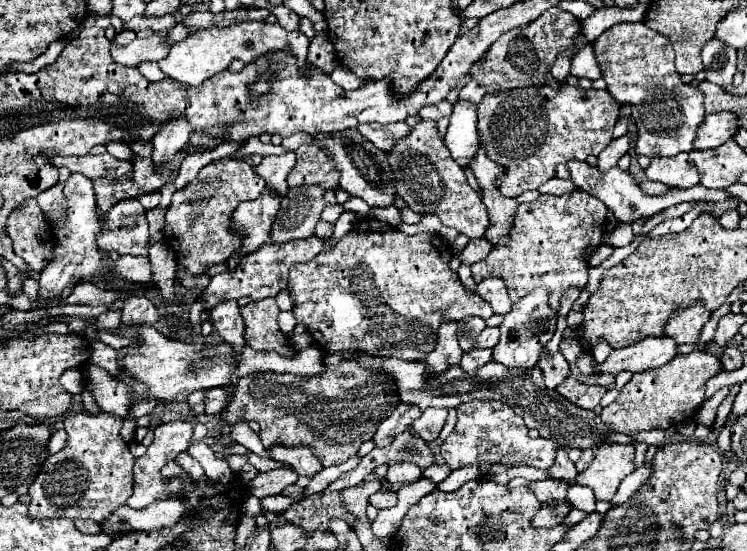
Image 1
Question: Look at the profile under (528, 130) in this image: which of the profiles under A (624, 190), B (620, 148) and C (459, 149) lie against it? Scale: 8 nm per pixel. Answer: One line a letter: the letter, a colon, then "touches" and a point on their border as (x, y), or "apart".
A: touches (576, 160)
B: touches (604, 148)
C: touches (476, 126)

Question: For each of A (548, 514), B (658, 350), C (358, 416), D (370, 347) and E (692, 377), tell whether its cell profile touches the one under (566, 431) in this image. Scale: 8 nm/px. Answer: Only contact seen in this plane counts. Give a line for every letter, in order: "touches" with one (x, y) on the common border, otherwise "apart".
A: apart
B: apart
C: touches (383, 372)
D: touches (390, 356)
E: touches (603, 423)

